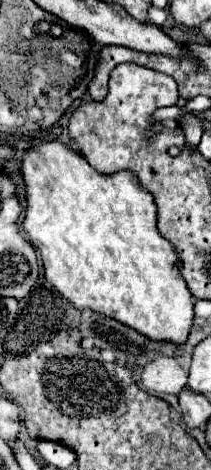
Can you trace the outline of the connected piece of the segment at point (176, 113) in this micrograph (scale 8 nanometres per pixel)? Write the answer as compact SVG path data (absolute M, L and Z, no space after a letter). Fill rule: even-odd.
M177 106L158 108L158 110L152 114L150 124L164 122L167 118L173 118L174 120L178 120L178 122L182 122L182 116L184 116L184 114L188 114L188 110L186 110L186 108L179 108Z

